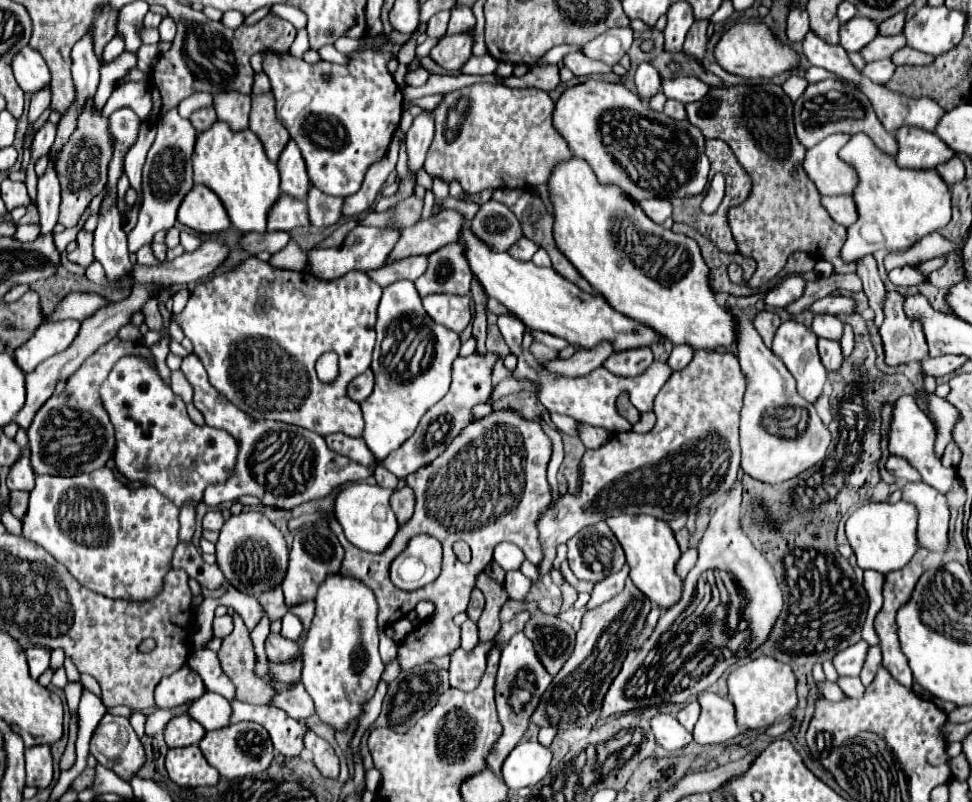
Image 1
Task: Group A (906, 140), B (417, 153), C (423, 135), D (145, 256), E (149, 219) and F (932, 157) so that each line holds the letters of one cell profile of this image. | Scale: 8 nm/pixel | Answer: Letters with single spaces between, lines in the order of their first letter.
A F
B C
D
E

